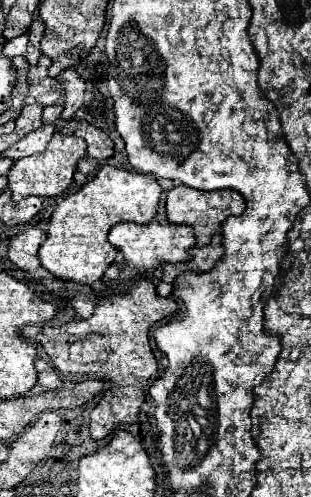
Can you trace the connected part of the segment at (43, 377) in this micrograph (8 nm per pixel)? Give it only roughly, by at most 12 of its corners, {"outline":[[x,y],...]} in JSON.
{"outline":[[53,368],[39,372],[39,384],[47,390],[63,386]]}

